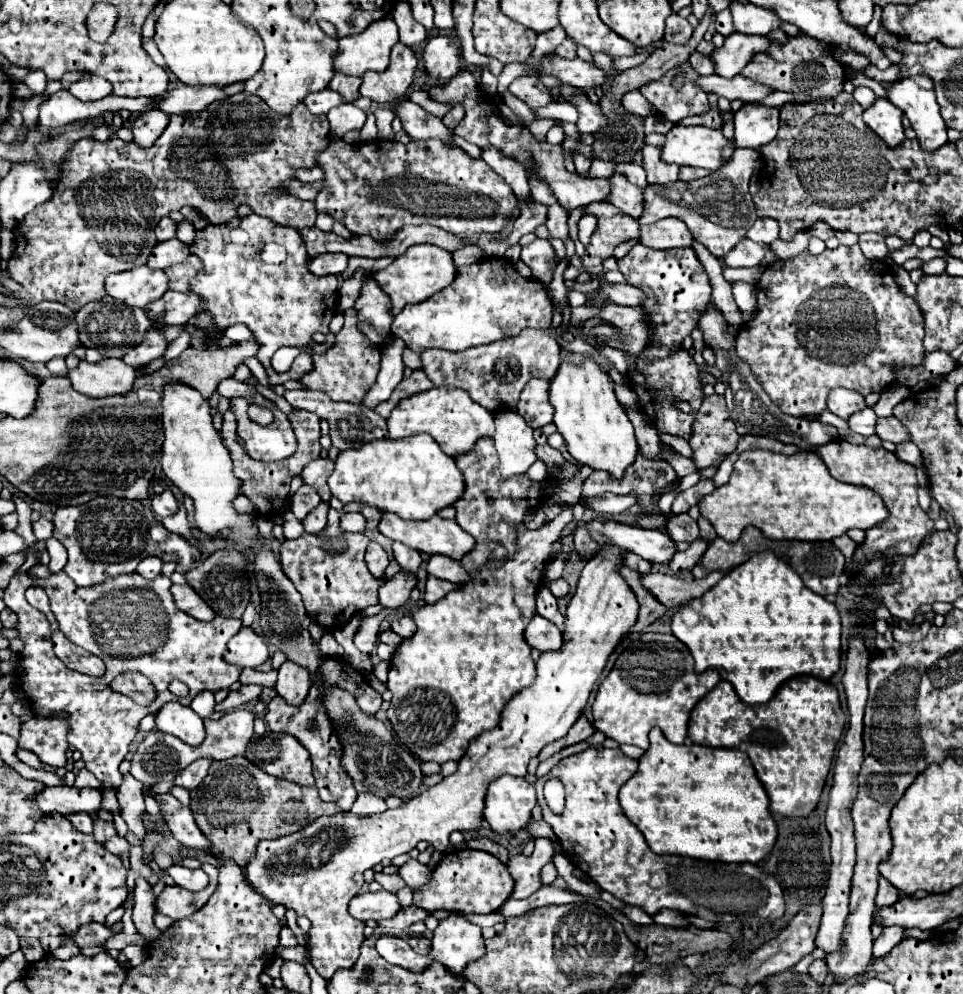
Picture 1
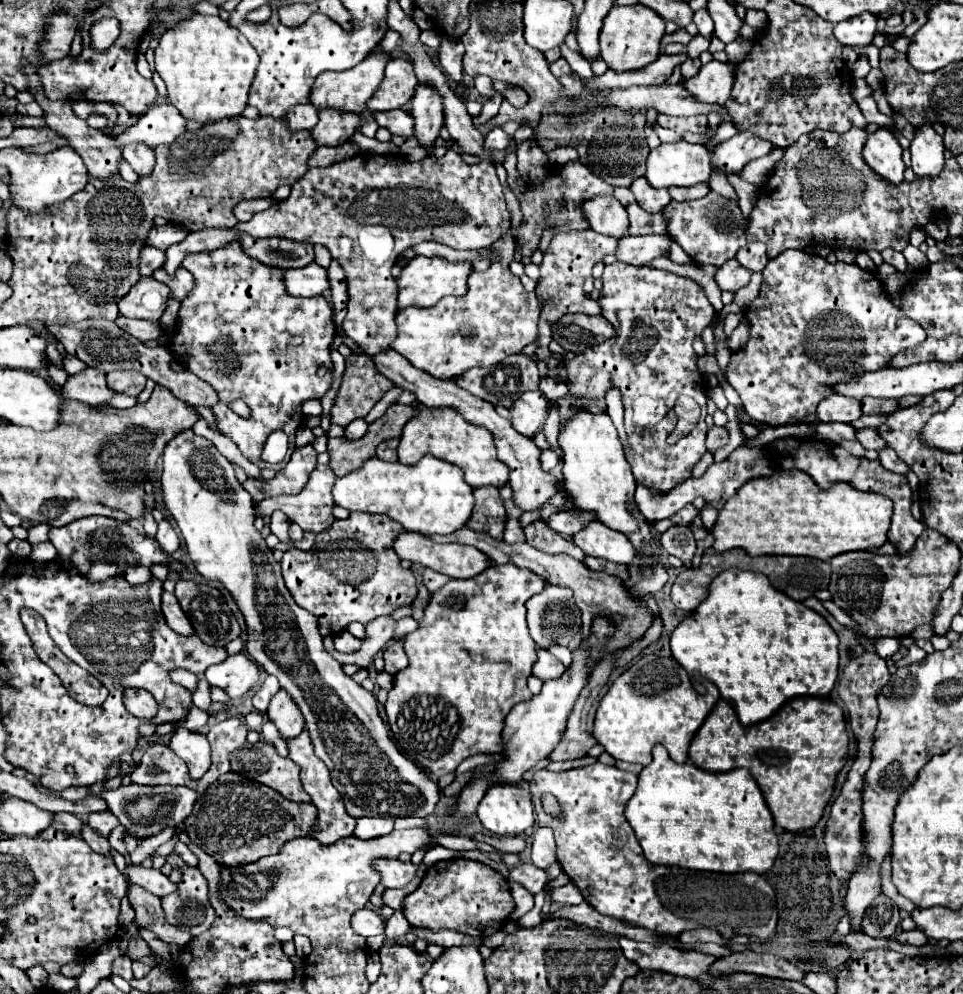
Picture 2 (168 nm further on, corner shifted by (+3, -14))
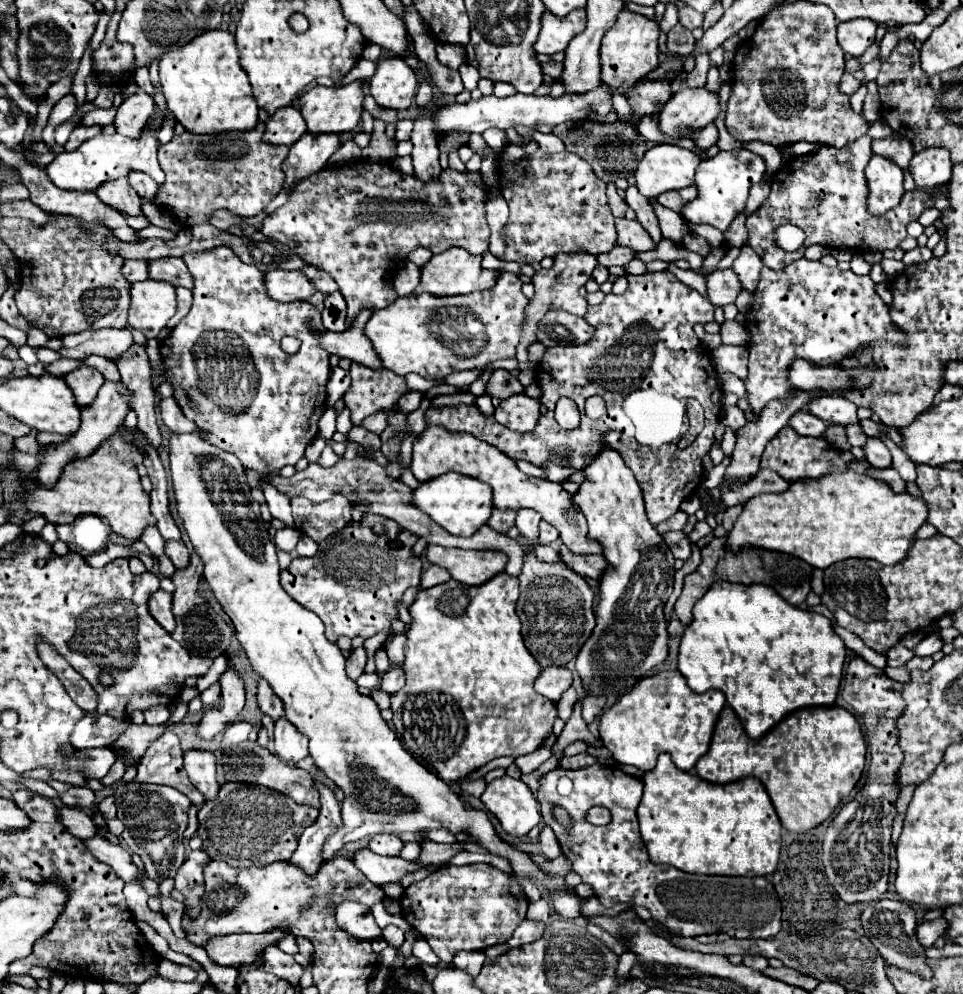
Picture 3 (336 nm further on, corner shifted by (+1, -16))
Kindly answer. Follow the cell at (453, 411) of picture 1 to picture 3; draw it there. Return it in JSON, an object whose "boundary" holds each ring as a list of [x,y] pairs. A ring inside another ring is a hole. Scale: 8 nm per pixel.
{"boundary":[[[427,426],[413,444],[413,462],[411,472],[419,482],[433,480],[445,472],[459,472],[463,476],[479,478],[481,482],[489,484],[493,488],[493,502],[499,510],[521,510],[521,508],[533,508],[541,514],[545,522],[549,522],[553,528],[557,528],[561,542],[577,552],[577,554],[595,554],[597,544],[593,544],[587,538],[587,522],[579,506],[571,500],[571,494],[561,488],[561,484],[547,482],[545,478],[533,478],[525,476],[515,462],[499,452],[497,448],[489,446],[483,440],[477,440],[475,436],[461,434],[461,432],[445,432],[437,426]]]}

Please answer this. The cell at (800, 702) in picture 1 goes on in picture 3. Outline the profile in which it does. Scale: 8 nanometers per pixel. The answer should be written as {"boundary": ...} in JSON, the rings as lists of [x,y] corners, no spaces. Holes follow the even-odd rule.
{"boundary":[[[725,706],[719,714],[713,742],[709,752],[697,762],[695,772],[699,778],[711,782],[711,784],[727,784],[733,780],[739,780],[743,776],[755,776],[763,782],[775,812],[783,824],[783,828],[791,832],[807,832],[821,822],[825,822],[835,808],[841,804],[845,796],[851,794],[851,790],[861,780],[863,768],[865,768],[865,754],[867,744],[865,736],[861,732],[861,726],[857,718],[839,706],[817,706],[817,708],[803,708],[793,714],[789,714],[783,722],[779,722],[767,736],[761,740],[749,740],[745,730],[741,728],[741,722],[737,720],[737,714],[733,708]]]}

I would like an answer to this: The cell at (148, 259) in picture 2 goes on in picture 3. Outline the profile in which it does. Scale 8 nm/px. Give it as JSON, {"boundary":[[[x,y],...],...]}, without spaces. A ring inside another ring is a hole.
{"boundary":[[[125,260],[123,266],[121,266],[121,274],[127,282],[139,282],[139,280],[145,280],[149,278],[147,276],[147,262],[143,260]]]}

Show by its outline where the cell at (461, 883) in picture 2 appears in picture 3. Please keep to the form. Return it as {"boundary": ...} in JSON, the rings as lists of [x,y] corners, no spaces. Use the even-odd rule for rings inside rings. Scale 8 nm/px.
{"boundary":[[[469,864],[469,866],[441,866],[437,872],[429,874],[425,880],[413,882],[405,888],[401,896],[401,914],[403,918],[429,942],[433,952],[445,962],[453,966],[453,956],[459,950],[487,950],[495,944],[505,944],[513,930],[525,920],[529,900],[525,896],[523,886],[517,882],[515,876],[505,874],[489,864]]]}

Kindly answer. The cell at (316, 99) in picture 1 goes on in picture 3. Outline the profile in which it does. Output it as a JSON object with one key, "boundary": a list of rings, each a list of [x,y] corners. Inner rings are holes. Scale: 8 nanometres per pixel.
{"boundary":[[[293,106],[279,108],[275,114],[271,114],[265,122],[265,134],[263,142],[273,146],[291,146],[305,134],[305,120],[301,120],[301,112]]]}

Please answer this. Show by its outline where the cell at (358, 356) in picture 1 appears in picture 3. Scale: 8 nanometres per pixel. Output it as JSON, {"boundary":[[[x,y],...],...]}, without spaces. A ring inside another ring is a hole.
{"boundary":[[[351,364],[351,388],[343,396],[345,406],[351,410],[353,424],[361,424],[377,410],[389,410],[395,402],[409,392],[405,378],[393,376],[393,372],[371,370],[361,364]]]}

